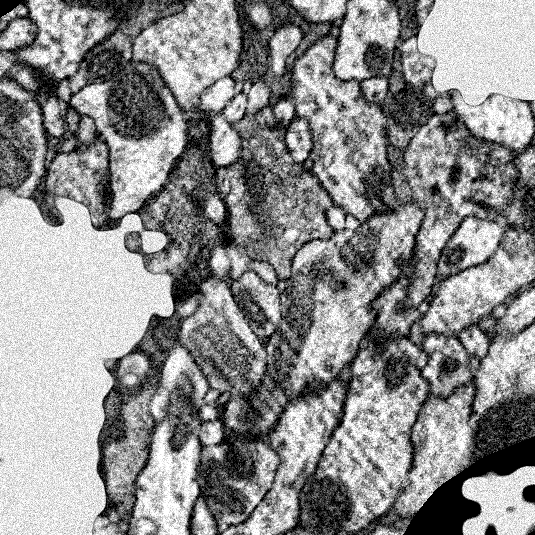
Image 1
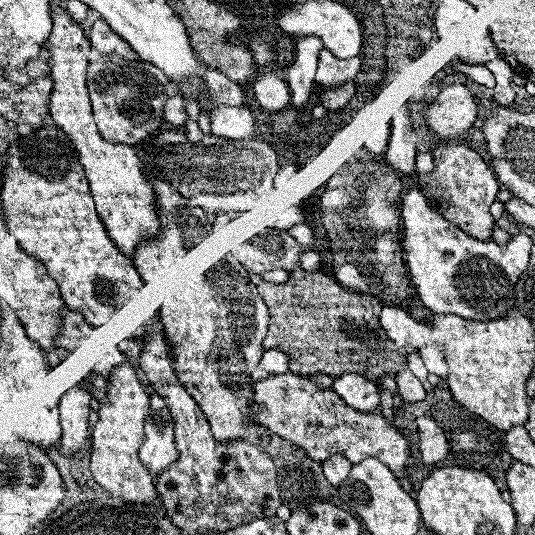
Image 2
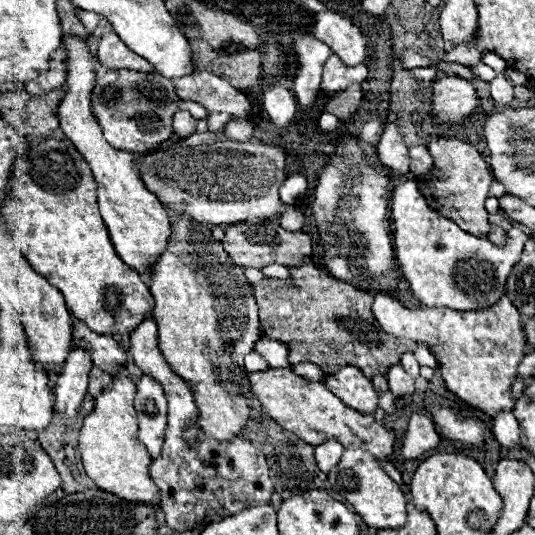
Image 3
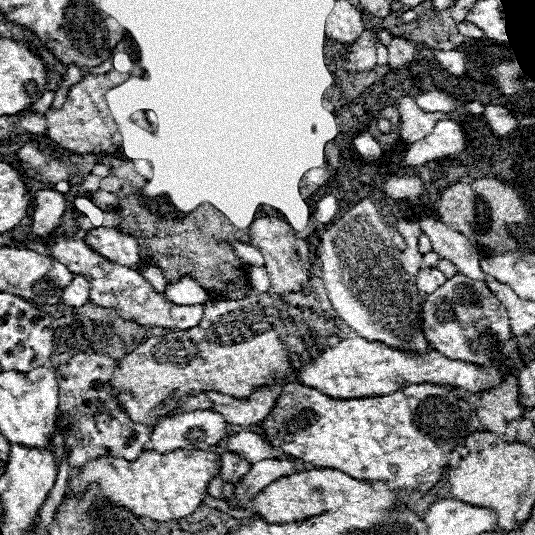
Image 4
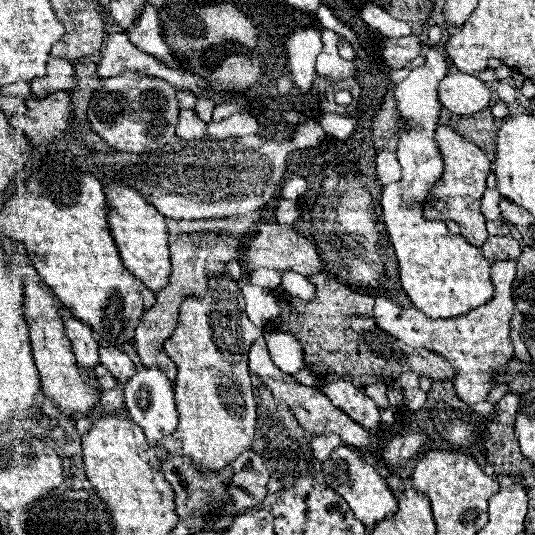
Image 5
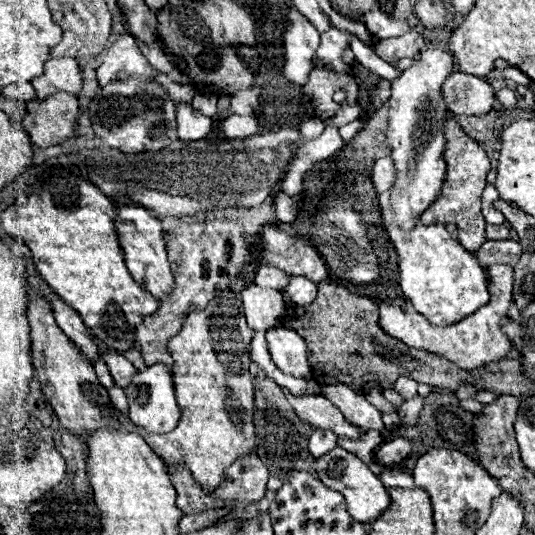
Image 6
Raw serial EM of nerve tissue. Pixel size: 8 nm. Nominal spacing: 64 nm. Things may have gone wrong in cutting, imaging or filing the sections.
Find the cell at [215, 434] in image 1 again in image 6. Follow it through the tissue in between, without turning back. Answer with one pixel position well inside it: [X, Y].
[193, 127]

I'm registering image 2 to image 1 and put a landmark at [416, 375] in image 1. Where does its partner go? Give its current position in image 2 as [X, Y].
[84, 302]

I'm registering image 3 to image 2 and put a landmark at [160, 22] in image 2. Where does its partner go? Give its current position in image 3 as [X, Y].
[168, 31]

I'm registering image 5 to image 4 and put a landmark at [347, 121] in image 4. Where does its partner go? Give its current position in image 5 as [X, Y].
[365, 132]

